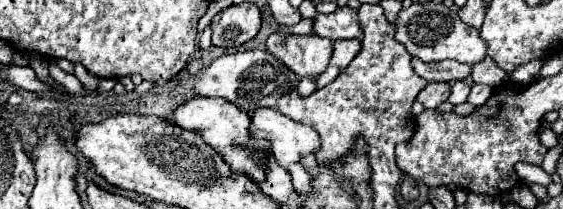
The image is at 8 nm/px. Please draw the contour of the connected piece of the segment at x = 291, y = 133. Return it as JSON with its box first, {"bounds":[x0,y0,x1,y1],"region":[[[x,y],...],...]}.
{"bounds":[249,108,319,168],"region":[[[257,108],[249,112],[251,126],[249,134],[253,138],[267,140],[269,152],[273,152],[275,160],[285,168],[291,162],[297,162],[301,154],[315,152],[319,148],[319,134],[313,128],[295,122],[273,108]]]}

